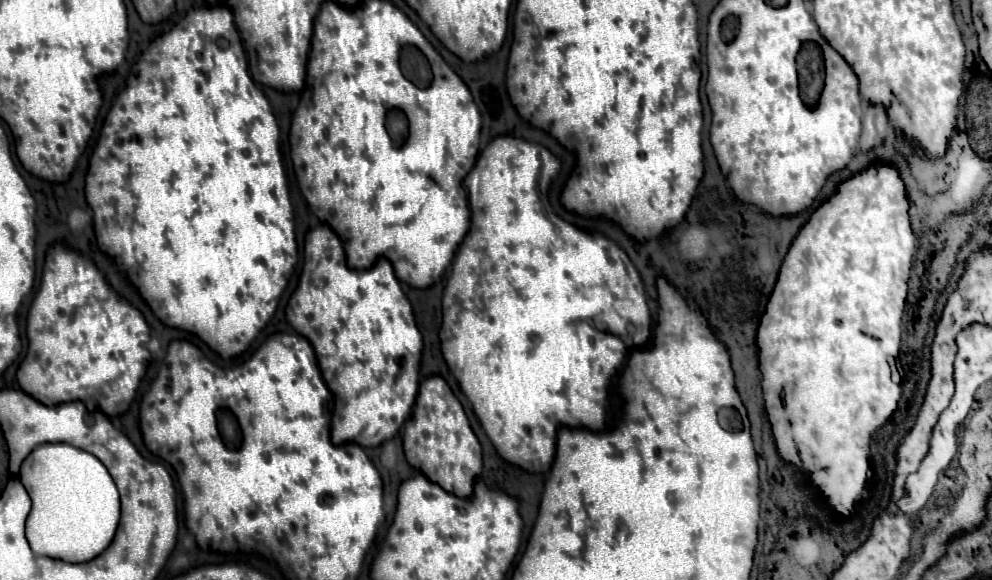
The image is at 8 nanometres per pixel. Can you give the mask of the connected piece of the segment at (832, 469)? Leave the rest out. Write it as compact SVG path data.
M878 164L870 166L868 170L852 176L846 180L838 192L824 202L806 222L806 226L800 230L800 234L794 238L782 268L778 282L774 286L774 292L766 304L764 316L758 326L758 336L756 336L756 346L758 346L758 368L762 374L762 396L766 404L766 414L772 426L772 436L776 440L776 450L778 454L788 462L804 470L808 482L818 488L818 492L826 498L828 506L836 510L838 514L852 516L860 508L860 502L868 498L868 482L874 478L874 468L870 462L870 444L872 436L886 424L886 420L896 412L898 400L902 396L902 378L904 378L904 368L900 364L900 342L902 342L902 314L904 314L904 304L906 304L906 292L908 292L908 274L912 268L912 258L916 250L916 238L910 228L910 218L908 218L908 208L910 202L904 192L904 184L900 180L900 174L894 166L888 164Z

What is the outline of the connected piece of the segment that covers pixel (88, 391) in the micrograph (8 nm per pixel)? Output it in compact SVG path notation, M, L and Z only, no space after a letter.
M64 246L52 248L46 256L42 284L28 312L26 334L28 352L16 374L20 388L46 406L80 400L92 410L104 412L108 418L118 418L130 406L152 358L146 348L150 332L144 316L112 292L90 260L66 250Z

